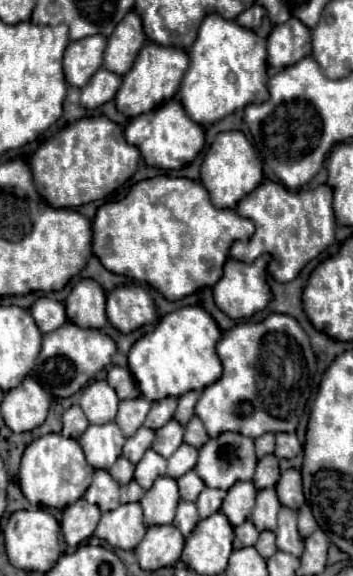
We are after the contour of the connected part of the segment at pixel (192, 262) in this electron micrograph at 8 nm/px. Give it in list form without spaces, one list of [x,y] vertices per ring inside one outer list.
[[[156,176],[134,184],[126,198],[100,206],[93,221],[92,248],[102,266],[110,272],[150,284],[166,300],[180,300],[188,294],[194,294],[202,286],[214,286],[224,274],[222,268],[228,260],[232,242],[246,242],[254,234],[254,224],[250,220],[240,218],[234,210],[214,208],[200,182],[170,176]]]

